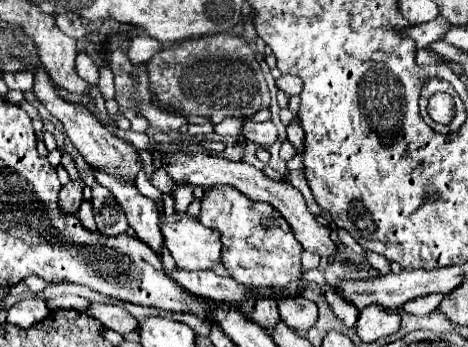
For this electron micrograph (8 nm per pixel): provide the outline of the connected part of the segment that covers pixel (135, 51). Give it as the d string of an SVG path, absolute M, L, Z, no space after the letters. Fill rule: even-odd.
M134 36L128 48L128 54L130 54L130 60L134 60L134 64L140 64L142 58L144 62L148 62L154 52L160 52L160 48L164 46L158 40L152 40L148 36Z

